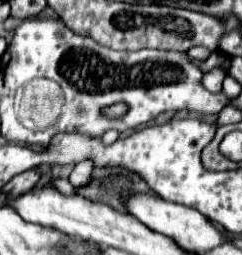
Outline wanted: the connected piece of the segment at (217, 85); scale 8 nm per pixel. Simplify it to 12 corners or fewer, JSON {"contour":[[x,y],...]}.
{"contour":[[220,67],[204,75],[204,87],[212,93],[222,89],[226,71]]}

